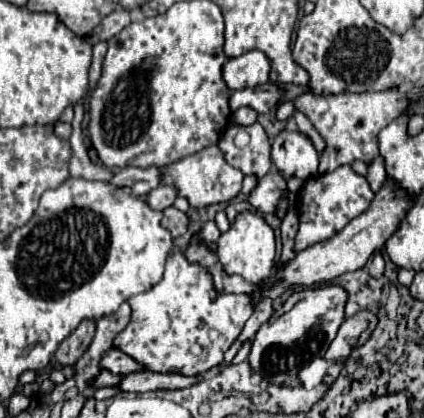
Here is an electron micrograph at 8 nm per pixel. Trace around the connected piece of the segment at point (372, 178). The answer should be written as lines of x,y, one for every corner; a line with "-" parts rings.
378,156
370,166
368,166
368,174
366,180
372,188
372,192
378,192
382,188
382,184
386,182
386,170
384,170
384,160

